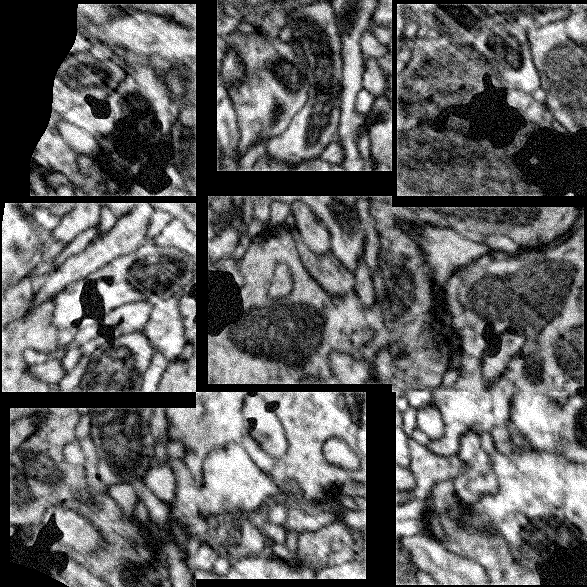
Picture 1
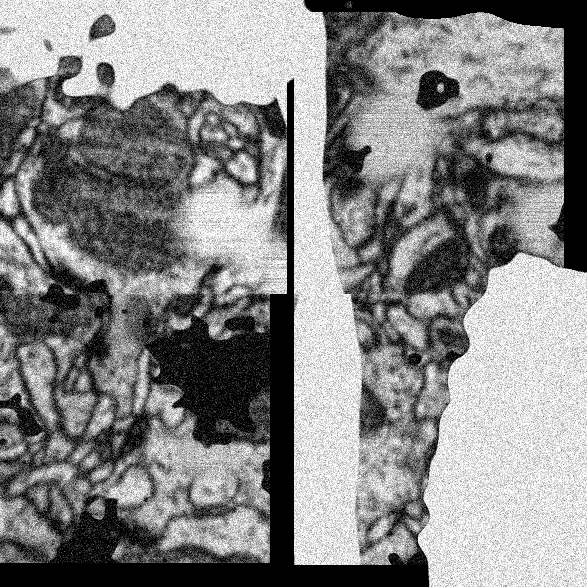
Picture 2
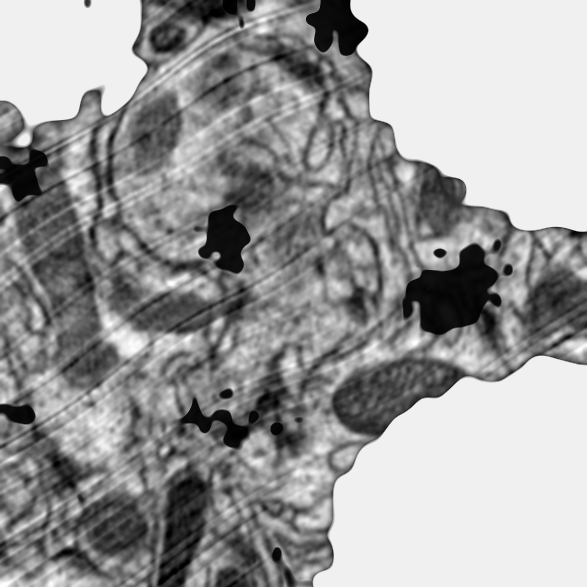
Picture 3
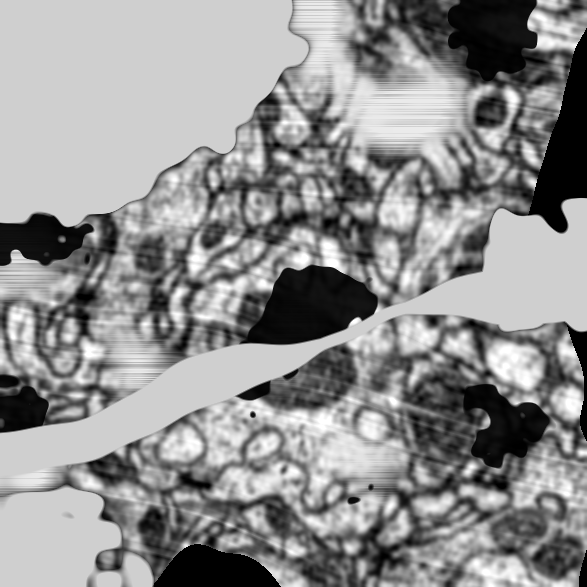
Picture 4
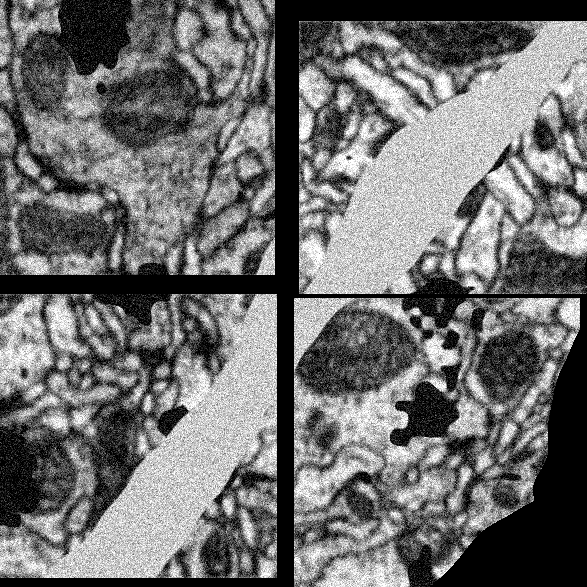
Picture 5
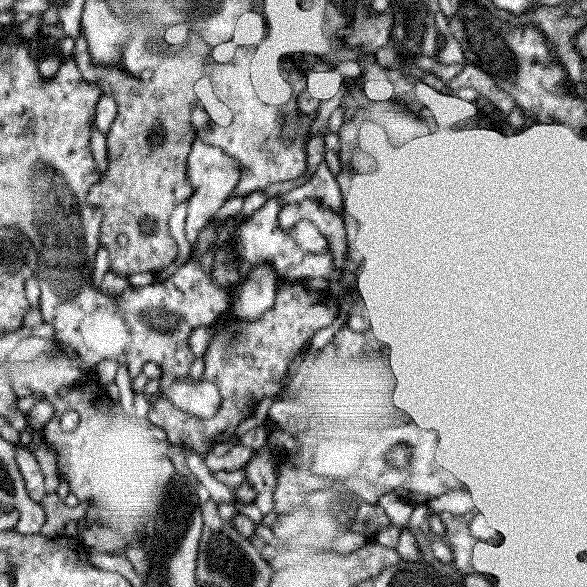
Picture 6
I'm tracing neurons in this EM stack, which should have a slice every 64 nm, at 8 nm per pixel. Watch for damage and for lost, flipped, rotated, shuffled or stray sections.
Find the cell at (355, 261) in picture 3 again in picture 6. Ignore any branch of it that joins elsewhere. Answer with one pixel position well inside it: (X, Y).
(307, 236)

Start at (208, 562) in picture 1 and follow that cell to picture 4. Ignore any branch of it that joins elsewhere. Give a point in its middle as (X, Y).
(294, 550)

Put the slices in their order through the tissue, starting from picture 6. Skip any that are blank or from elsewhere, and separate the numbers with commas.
6, 3, 5, 4, 2, 1

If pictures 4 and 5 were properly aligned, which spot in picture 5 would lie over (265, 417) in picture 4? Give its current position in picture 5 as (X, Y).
(318, 404)

